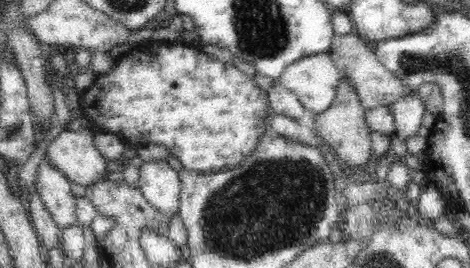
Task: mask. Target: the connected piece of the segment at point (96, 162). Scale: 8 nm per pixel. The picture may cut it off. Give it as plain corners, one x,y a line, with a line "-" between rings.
89,128
79,131
63,130
47,151
47,159
71,183
91,185
107,178
107,164
93,144
94,134

